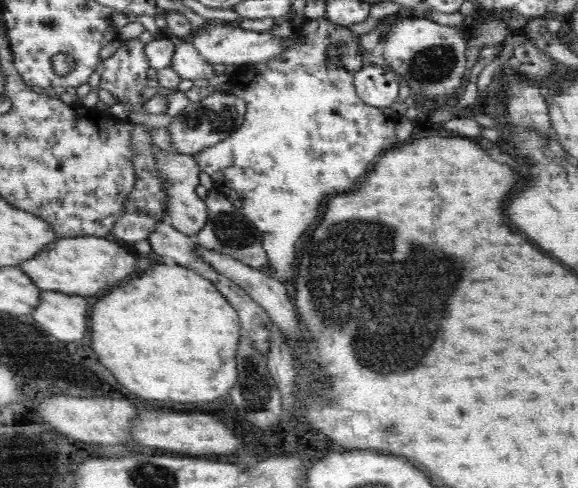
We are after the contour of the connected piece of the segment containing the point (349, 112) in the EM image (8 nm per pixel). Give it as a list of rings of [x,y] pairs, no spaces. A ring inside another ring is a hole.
[[[325,18],[311,19],[304,28],[295,28],[295,33],[299,33],[299,36],[303,36],[303,42],[298,47],[292,47],[290,51],[286,51],[283,55],[277,56],[272,59],[268,64],[246,64],[246,66],[236,66],[237,70],[227,76],[227,80],[233,85],[232,91],[236,96],[243,98],[247,104],[247,111],[245,114],[244,124],[236,131],[232,133],[232,136],[228,137],[228,140],[216,146],[212,146],[198,152],[196,160],[199,160],[200,165],[204,167],[204,172],[208,173],[213,180],[213,187],[217,191],[221,191],[227,200],[236,207],[237,211],[242,212],[248,216],[250,220],[256,225],[256,228],[260,232],[264,233],[264,248],[267,249],[267,253],[271,262],[271,266],[274,268],[272,274],[274,279],[280,280],[282,283],[296,282],[298,278],[298,260],[299,260],[299,244],[302,243],[304,238],[304,232],[310,232],[314,226],[316,226],[316,220],[318,216],[322,216],[322,210],[326,210],[326,202],[320,202],[320,200],[328,200],[330,196],[338,196],[338,194],[346,194],[348,190],[354,190],[356,184],[360,182],[360,178],[368,172],[368,168],[372,166],[372,162],[376,162],[376,158],[386,150],[386,148],[392,148],[398,140],[396,140],[396,120],[394,116],[390,114],[388,116],[388,108],[378,108],[366,104],[357,93],[357,88],[354,84],[354,77],[357,72],[360,72],[366,64],[362,62],[362,53],[358,50],[359,35],[355,35],[346,29],[345,26],[336,25],[335,23],[328,22]],[[334,46],[337,48],[337,58],[331,60],[327,48]]]

